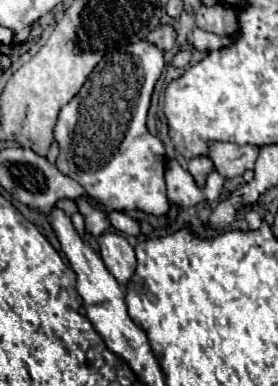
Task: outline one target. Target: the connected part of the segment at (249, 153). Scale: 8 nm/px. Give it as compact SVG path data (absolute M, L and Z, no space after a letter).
M215 142L211 144L211 160L221 176L233 178L241 176L245 170L253 170L255 160L259 156L259 146L239 146L229 142Z

